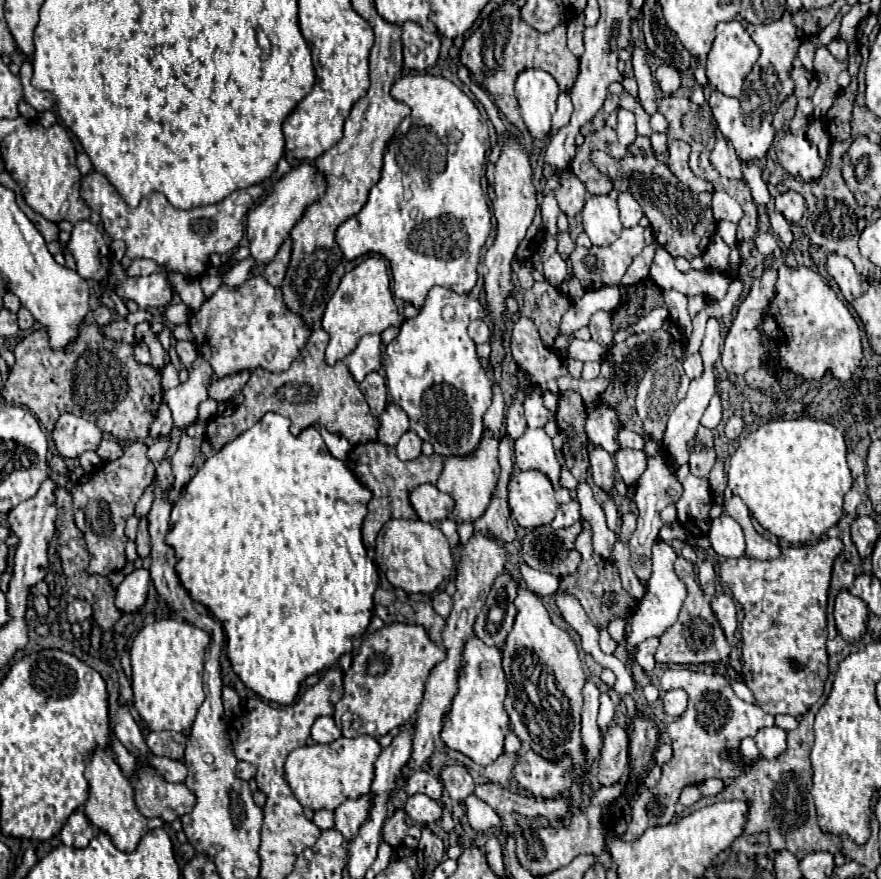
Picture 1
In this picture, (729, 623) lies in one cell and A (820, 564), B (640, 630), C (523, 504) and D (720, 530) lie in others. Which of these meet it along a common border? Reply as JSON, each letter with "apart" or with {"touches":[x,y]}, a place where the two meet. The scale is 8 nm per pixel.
{"A":{"touches":[732,597]},"B":"apart","C":"apart","D":"apart"}

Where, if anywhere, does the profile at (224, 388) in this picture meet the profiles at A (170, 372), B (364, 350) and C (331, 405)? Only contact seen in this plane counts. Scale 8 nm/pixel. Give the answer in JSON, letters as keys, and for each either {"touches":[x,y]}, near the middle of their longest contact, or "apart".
{"A":"apart","B":"apart","C":{"touches":[246,381]}}

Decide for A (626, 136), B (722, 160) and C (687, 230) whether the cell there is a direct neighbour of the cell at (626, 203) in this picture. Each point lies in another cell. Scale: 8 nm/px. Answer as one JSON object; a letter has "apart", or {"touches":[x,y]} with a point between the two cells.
{"A":"apart","B":"apart","C":{"touches":[636,200]}}

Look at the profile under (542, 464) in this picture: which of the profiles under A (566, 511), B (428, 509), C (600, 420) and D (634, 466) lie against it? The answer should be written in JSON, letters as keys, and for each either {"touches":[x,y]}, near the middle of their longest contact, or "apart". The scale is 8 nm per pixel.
{"A":"apart","B":"apart","C":"apart","D":"apart"}

